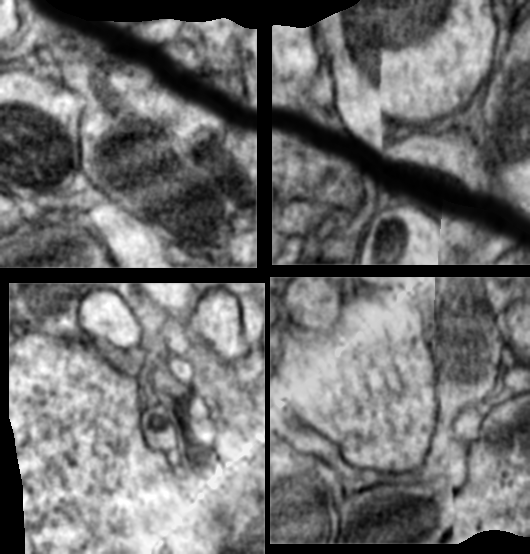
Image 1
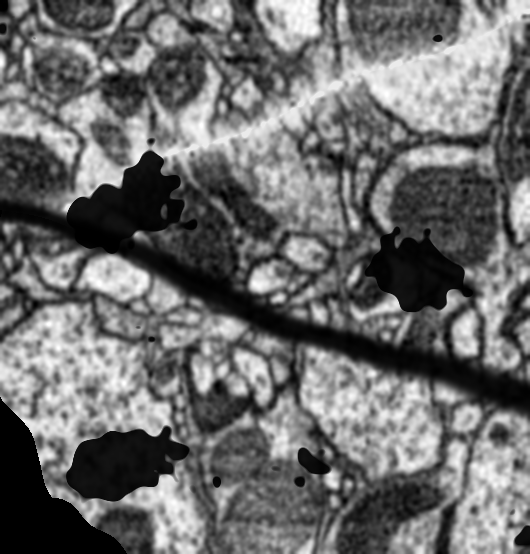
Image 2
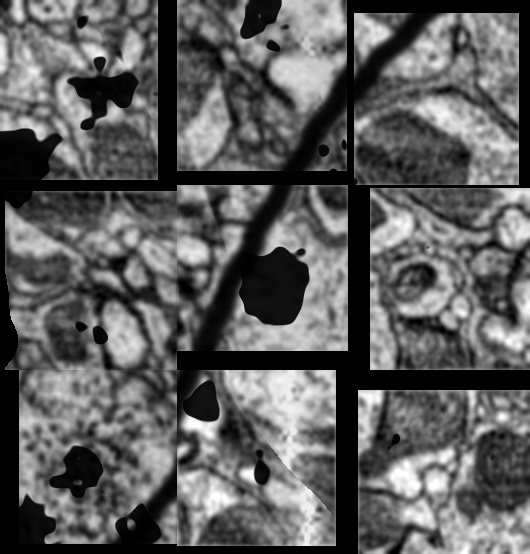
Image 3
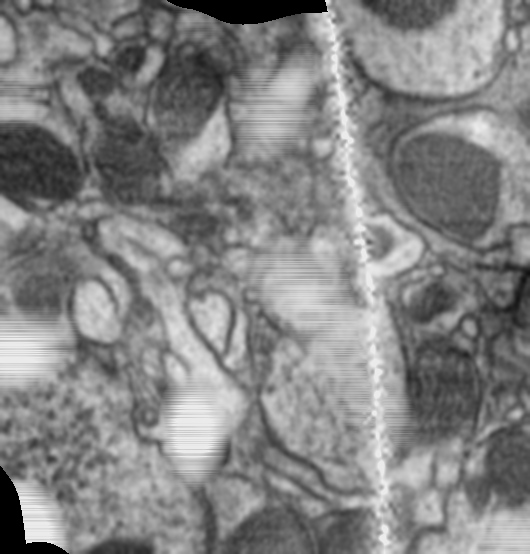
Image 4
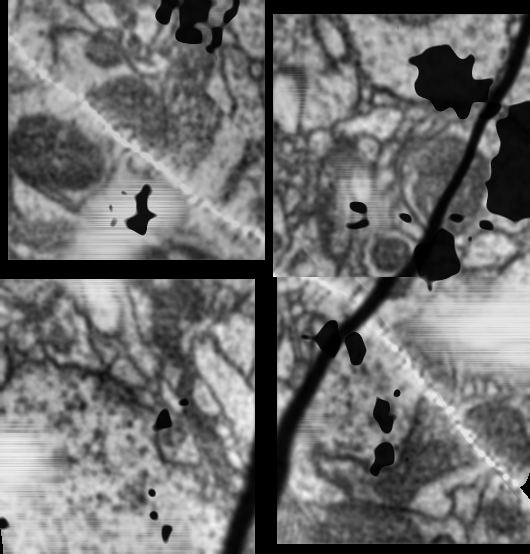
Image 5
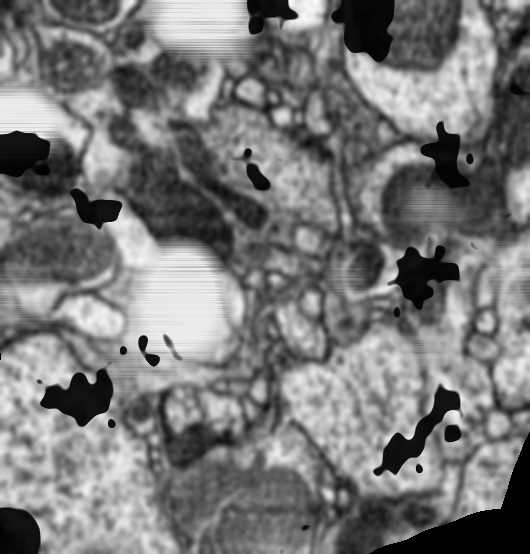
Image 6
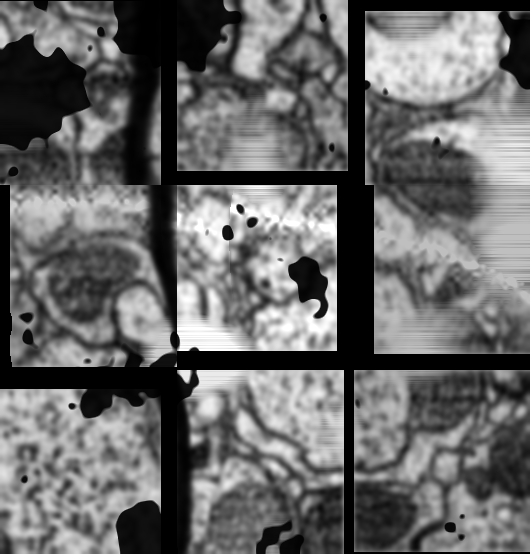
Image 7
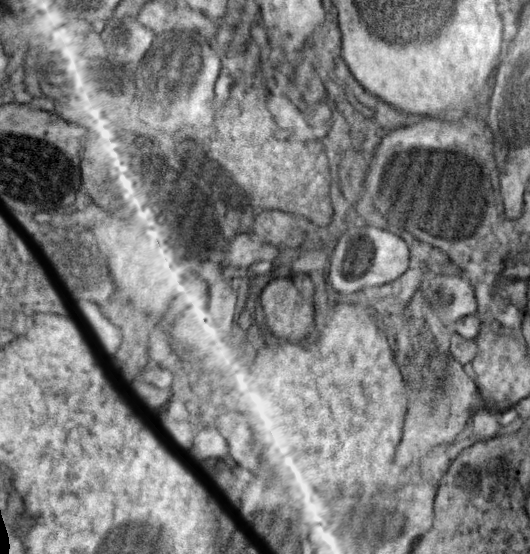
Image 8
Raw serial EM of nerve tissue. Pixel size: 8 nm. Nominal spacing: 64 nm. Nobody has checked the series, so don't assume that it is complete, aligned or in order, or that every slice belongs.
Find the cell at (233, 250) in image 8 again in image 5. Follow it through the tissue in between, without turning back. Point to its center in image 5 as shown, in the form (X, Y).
(188, 227)

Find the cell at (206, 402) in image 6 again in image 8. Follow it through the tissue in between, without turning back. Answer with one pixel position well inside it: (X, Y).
(234, 428)

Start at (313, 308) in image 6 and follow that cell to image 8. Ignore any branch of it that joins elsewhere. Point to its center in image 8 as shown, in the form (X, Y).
(305, 283)

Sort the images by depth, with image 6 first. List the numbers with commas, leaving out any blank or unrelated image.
6, 2, 8, 1, 7, 4, 3, 5

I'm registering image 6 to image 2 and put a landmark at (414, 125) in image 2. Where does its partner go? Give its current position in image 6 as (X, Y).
(403, 123)

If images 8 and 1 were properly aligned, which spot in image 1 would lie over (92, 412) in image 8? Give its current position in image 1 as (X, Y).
(74, 440)

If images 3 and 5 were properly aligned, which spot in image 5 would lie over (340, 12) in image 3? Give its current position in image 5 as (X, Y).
(337, 38)

